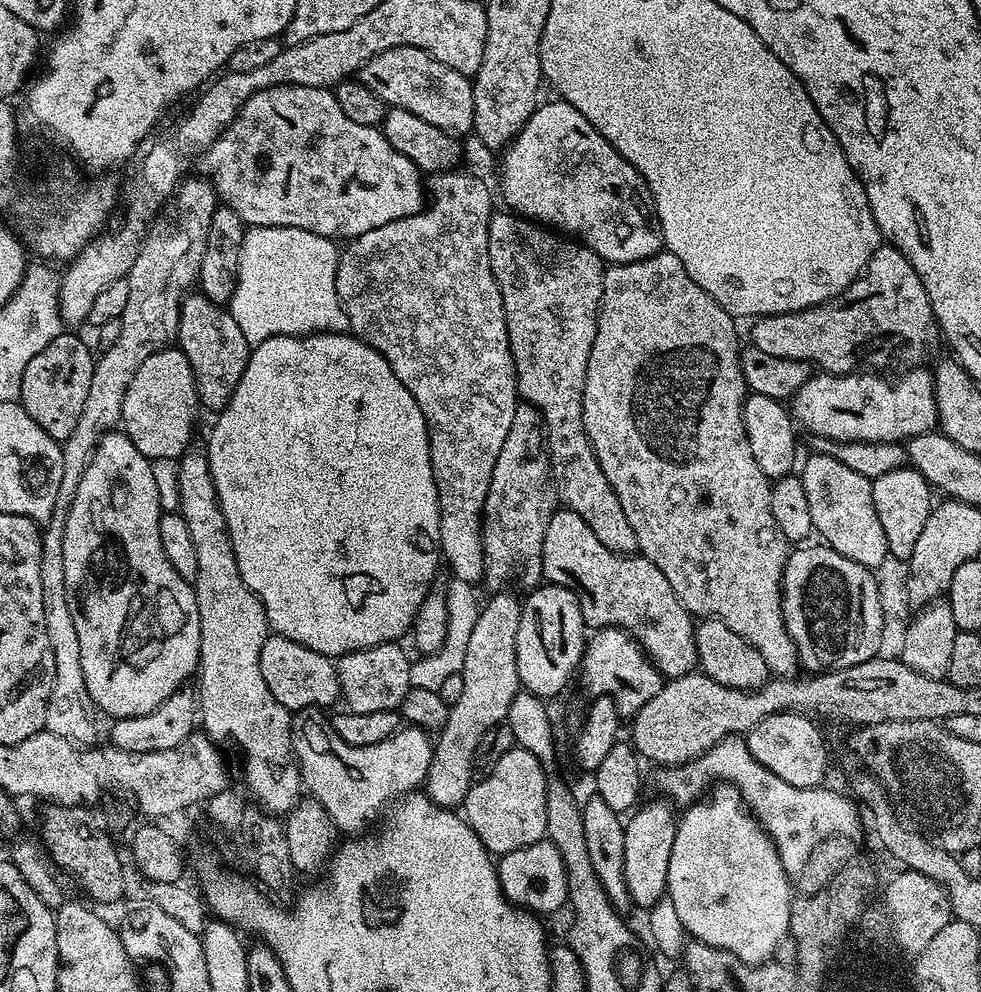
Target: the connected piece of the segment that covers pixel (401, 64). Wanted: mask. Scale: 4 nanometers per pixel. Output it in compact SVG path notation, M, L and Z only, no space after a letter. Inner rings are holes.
M398 46L378 54L374 58L367 60L363 68L358 73L361 84L365 84L378 98L382 98L388 108L401 108L418 118L422 122L430 122L430 126L438 126L438 130L451 132L453 134L466 134L472 132L474 122L474 94L472 93L472 81L469 77L463 76L458 70L438 62L426 50L418 50L410 46Z

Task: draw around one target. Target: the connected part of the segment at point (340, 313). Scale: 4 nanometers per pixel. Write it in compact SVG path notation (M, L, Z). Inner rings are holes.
M249 227L240 247L236 289L230 301L234 322L238 322L248 345L255 346L275 336L311 336L313 332L347 333L346 310L342 310L336 289L340 254L337 241L301 228Z

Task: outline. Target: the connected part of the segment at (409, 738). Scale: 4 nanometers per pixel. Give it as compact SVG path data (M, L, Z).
M303 708L293 715L294 760L300 769L303 787L312 791L309 792L311 799L324 807L337 829L341 833L348 832L344 834L360 834L367 824L375 822L380 811L383 813L427 781L434 740L421 728L404 726L386 738L386 742L355 748L338 738L331 719L324 715L318 708Z

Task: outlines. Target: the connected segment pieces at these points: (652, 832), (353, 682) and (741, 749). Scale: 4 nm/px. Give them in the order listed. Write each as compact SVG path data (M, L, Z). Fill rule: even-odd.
M660 802L664 804L647 804L641 803L627 817L624 826L624 837L626 838L626 866L624 873L626 874L626 886L628 893L632 895L633 905L638 909L648 910L666 896L668 886L668 871L670 870L670 850L674 850L674 838L676 837L676 826L678 823L677 813L674 811L673 805L668 802Z
M385 642L373 648L348 652L335 661L340 695L347 711L358 714L375 714L378 710L397 711L413 687L410 682L410 656L396 642Z
M743 735L726 737L688 764L660 766L655 771L656 788L664 795L661 797L676 806L696 803L709 789L721 782L733 784L740 791L740 797L744 799L749 812L760 821L774 842L778 858L789 878L803 877L806 862L810 861L812 844L817 844L820 836L828 836L828 832L848 832L848 828L852 828L852 815L856 813L855 808L848 808L852 800L829 786L803 788L782 782L778 774L766 770L766 766L762 766L762 762L750 754L747 739Z

